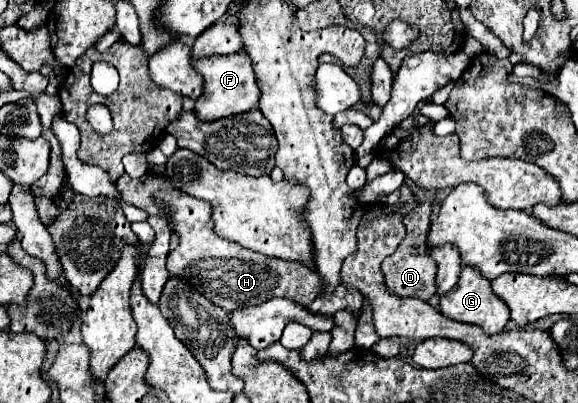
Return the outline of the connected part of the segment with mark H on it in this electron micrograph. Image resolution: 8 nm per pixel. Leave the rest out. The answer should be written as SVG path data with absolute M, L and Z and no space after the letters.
M123 174L117 180L117 188L127 204L133 204L145 210L147 214L163 214L163 210L159 208L161 200L171 206L169 214L179 234L179 246L167 256L167 270L173 276L189 280L189 284L197 288L197 292L201 292L215 306L233 312L239 308L263 304L277 296L293 298L295 302L309 306L323 292L323 282L319 280L319 274L305 268L303 264L263 256L259 252L243 248L241 244L217 236L211 224L211 204L179 192L171 186L167 178L151 174L145 174L143 178L129 178L127 174Z

